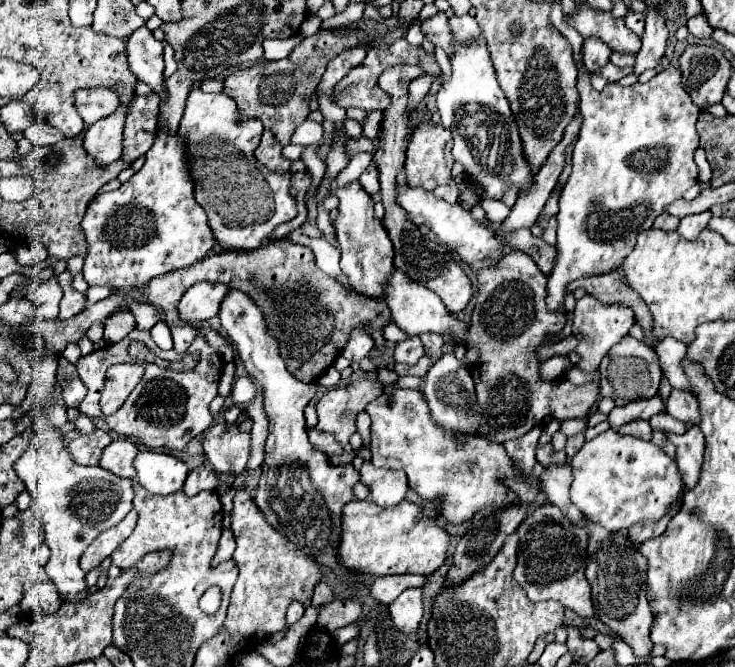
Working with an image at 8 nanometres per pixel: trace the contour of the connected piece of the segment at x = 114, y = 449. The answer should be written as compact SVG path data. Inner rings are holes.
M114 439L104 451L98 465L118 477L134 479L136 471L132 469L132 457L136 457L138 449L130 439Z

